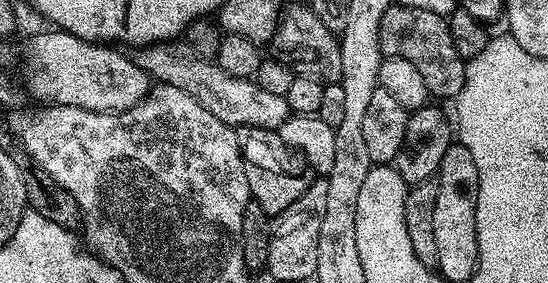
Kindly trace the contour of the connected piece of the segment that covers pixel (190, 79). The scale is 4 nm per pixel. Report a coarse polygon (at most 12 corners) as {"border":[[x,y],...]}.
{"border":[[183,39],[137,48],[153,81],[234,129],[278,130],[287,96],[226,74]]}

